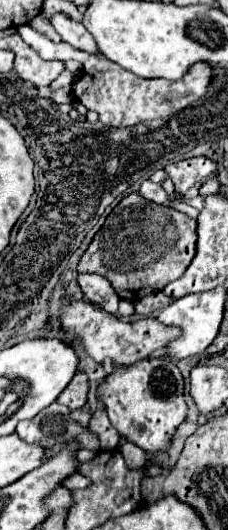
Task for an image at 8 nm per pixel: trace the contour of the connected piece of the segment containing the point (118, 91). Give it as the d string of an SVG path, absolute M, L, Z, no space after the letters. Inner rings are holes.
M20 25L18 33L22 39L26 39L36 51L44 55L44 59L74 59L82 63L82 77L74 81L72 93L74 99L80 101L88 111L96 111L100 115L100 123L106 127L134 127L142 121L152 119L168 119L176 115L178 111L186 109L188 105L202 99L212 83L212 67L208 63L196 63L188 69L188 73L182 79L168 81L168 79L142 79L136 75L130 75L110 59L106 59L102 53L86 53L70 43L52 43L42 33L36 33L30 25Z

